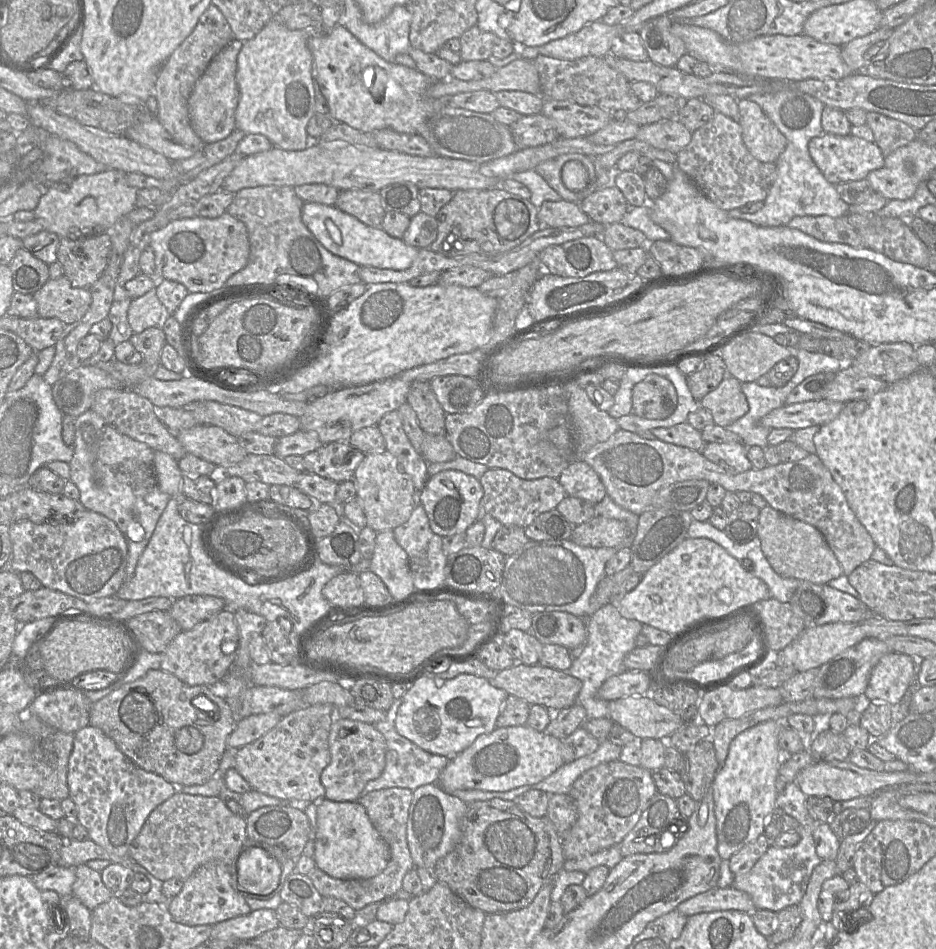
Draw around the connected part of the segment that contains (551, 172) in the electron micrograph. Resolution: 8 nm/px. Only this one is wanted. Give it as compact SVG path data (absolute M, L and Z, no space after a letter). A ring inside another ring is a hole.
M563 154L540 163L535 167L535 171L566 201L580 203L596 191L596 160L588 155ZM571 160L582 162L588 171L588 184L582 191L572 191L562 181L562 168L566 162Z

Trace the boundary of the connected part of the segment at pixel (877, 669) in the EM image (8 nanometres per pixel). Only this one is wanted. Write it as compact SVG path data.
M890 652L873 668L865 696L872 702L900 703L906 691L917 684L919 660L908 654Z

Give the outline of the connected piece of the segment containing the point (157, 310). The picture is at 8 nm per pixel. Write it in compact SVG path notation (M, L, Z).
M154 287L143 296L132 300L128 310L128 321L134 334L137 334L150 327L163 328L169 315Z

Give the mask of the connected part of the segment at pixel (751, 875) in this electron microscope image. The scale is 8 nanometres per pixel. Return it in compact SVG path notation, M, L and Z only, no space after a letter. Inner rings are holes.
M795 781L786 784L784 791L777 795L776 807L799 822L800 841L791 847L770 845L749 872L735 876L731 887L747 893L756 909L771 910L777 913L788 906L799 905L814 868L822 862L816 853L813 838L816 823L808 812L807 798L808 796L801 791Z

